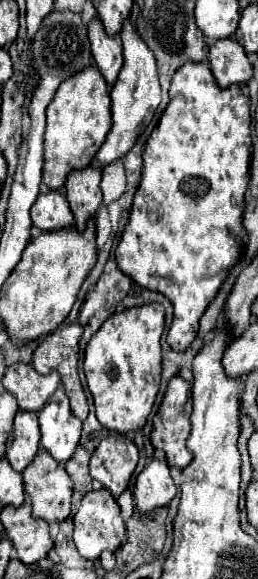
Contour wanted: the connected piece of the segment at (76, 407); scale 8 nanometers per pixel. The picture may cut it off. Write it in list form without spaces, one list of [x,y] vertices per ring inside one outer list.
[[[71,323],[71,325],[63,325],[59,327],[55,333],[47,335],[45,339],[41,339],[41,343],[37,345],[35,353],[33,353],[33,367],[37,373],[41,375],[47,375],[51,371],[57,371],[61,375],[61,385],[65,387],[65,393],[69,397],[69,403],[71,403],[71,413],[85,421],[87,413],[89,413],[89,407],[87,407],[87,397],[83,393],[83,387],[81,387],[81,381],[79,381],[79,375],[77,375],[77,359],[79,359],[79,339],[83,335],[83,327],[79,327],[79,323]]]

